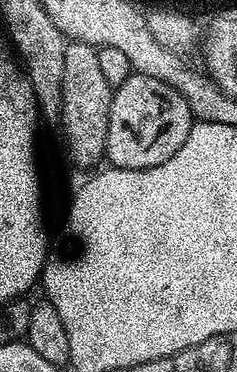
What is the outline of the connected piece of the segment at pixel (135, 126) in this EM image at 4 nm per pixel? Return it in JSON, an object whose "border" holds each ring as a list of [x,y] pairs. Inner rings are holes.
{"border":[[[138,72],[115,86],[110,103],[110,119],[106,131],[106,161],[117,169],[145,169],[166,163],[190,135],[194,118],[186,99],[162,79],[152,79]]]}

